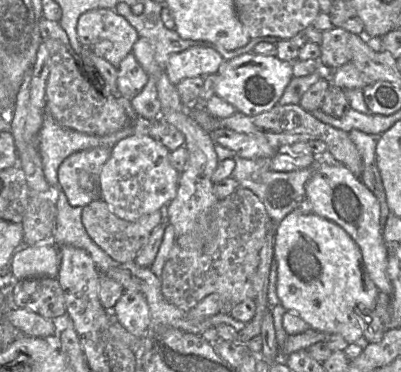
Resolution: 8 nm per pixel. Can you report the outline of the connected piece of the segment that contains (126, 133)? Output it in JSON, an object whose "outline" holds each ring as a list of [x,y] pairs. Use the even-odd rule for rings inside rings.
{"outline":[[[118,96],[118,100],[123,105],[124,110],[128,116],[126,125],[118,132],[105,136],[94,136],[76,132],[74,130],[65,128],[58,124],[54,118],[48,113],[45,113],[43,125],[38,135],[38,148],[42,157],[43,170],[45,178],[51,188],[59,188],[58,186],[58,172],[61,164],[72,154],[89,150],[97,147],[113,148],[118,142],[135,134],[135,121],[138,117],[137,113],[132,107],[131,100]]]}

